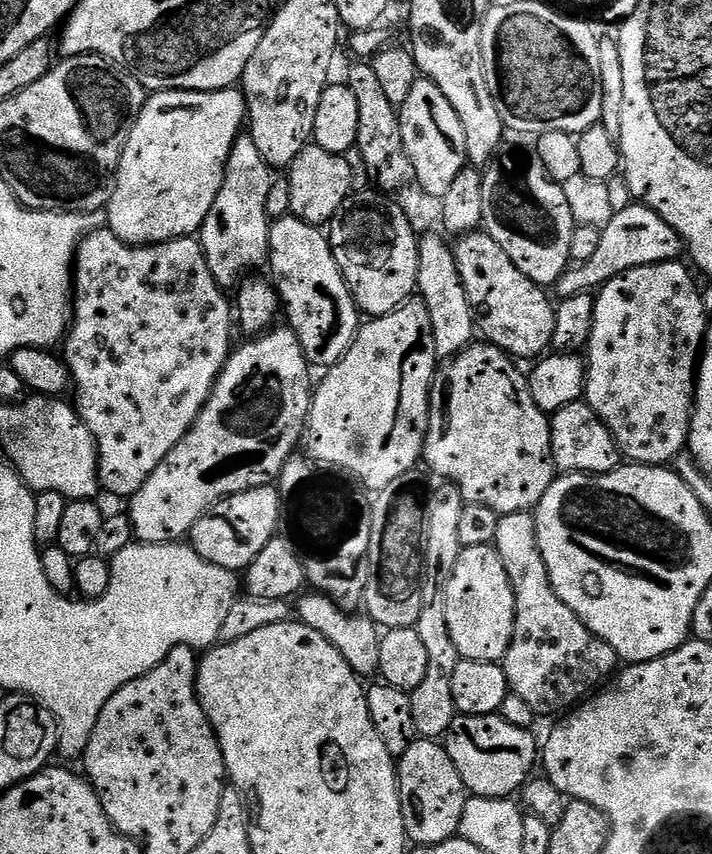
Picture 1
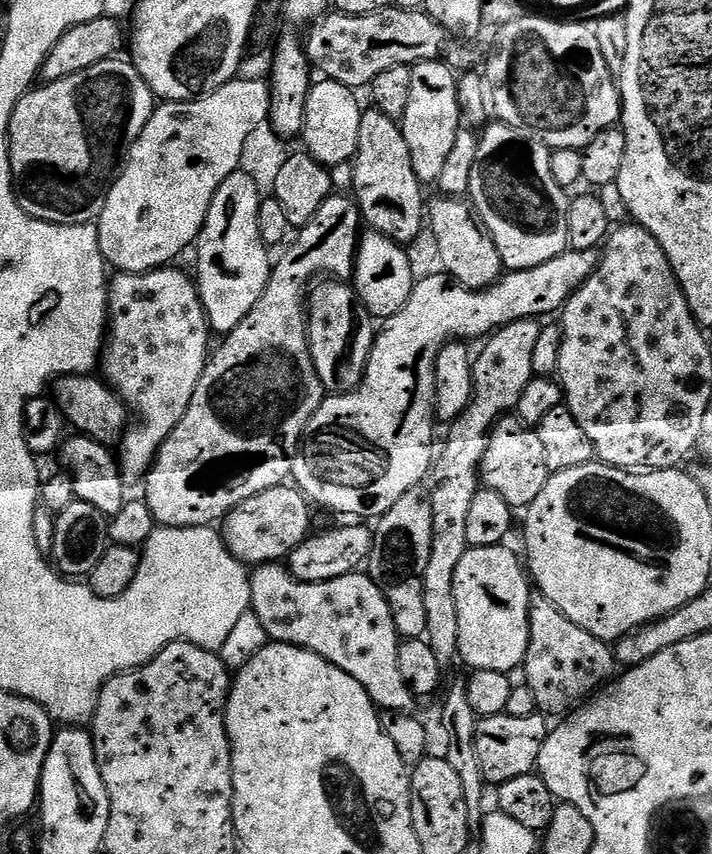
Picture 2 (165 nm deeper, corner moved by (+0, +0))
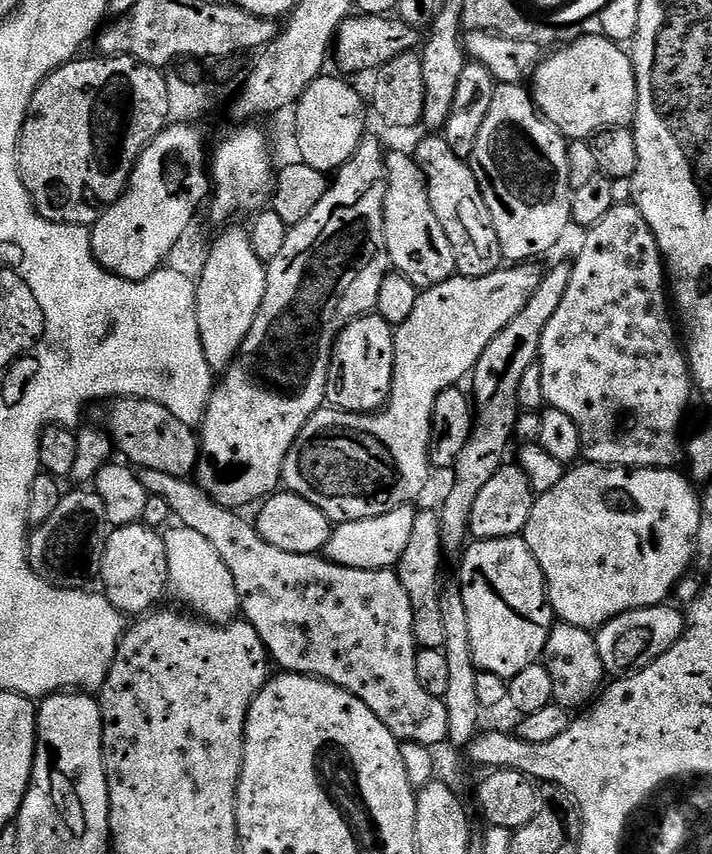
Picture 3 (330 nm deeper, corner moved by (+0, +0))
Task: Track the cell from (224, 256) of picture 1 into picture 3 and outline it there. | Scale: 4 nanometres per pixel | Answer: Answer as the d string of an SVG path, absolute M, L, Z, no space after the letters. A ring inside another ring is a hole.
M232 228L229 232L222 233L209 250L208 257L204 260L204 269L196 280L196 317L206 362L211 366L213 373L223 373L240 353L242 342L246 342L250 334L250 326L254 326L254 318L258 318L262 298L266 298L267 277L268 269L260 261L258 254L254 254L252 237L245 229L243 232L240 228Z

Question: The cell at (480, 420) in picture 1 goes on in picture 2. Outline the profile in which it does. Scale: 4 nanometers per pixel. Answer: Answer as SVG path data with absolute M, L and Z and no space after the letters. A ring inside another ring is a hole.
M512 414L497 420L480 463L483 487L494 490L494 494L502 494L513 510L524 510L542 494L542 486L546 486L549 475L542 438L538 438L536 431Z

